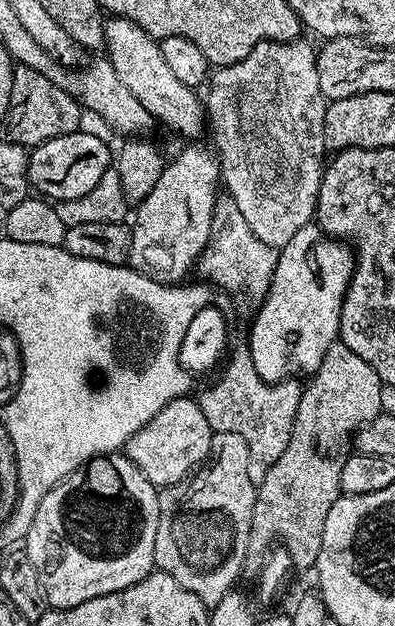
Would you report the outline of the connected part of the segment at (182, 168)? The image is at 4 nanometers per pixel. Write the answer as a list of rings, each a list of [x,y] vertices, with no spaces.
[[[183,149],[172,161],[170,158],[163,166],[161,179],[157,179],[157,187],[134,206],[129,264],[149,279],[182,282],[207,246],[217,196],[215,185],[217,189],[221,181],[216,154],[207,149]]]

